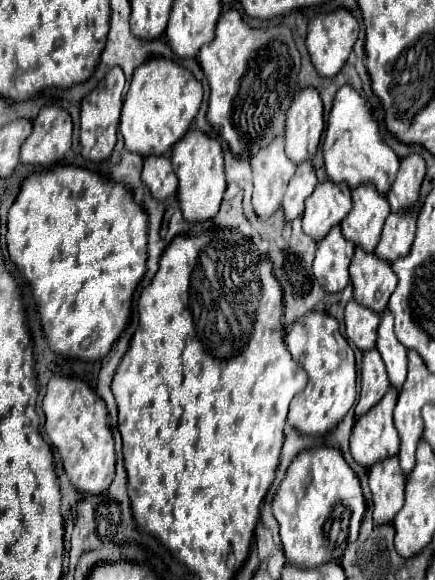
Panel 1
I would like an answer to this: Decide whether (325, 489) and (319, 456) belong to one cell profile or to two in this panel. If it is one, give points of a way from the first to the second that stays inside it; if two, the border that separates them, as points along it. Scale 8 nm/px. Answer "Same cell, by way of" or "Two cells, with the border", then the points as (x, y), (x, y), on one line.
Same cell, by way of (323, 489), (316, 461)

